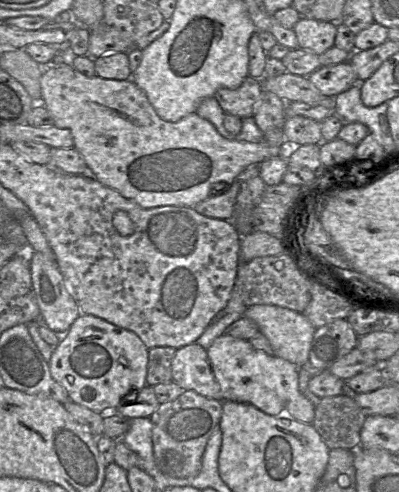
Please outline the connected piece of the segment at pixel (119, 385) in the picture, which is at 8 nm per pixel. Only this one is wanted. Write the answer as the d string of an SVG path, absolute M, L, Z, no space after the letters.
M80 314L62 335L62 341L54 347L49 367L52 377L66 389L70 401L103 415L116 410L122 400L132 392L137 394L146 385L148 348L133 331L118 327L97 316Z

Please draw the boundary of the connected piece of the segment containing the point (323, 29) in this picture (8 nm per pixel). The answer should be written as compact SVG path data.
M302 16L293 31L297 37L298 48L320 55L335 42L337 24Z

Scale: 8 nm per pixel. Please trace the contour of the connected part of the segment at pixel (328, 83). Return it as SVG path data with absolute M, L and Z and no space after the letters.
M346 61L336 65L321 66L308 76L310 82L324 95L335 97L358 84L357 76Z

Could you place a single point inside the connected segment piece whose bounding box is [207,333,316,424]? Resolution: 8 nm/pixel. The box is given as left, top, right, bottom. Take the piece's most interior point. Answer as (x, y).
(247, 375)

